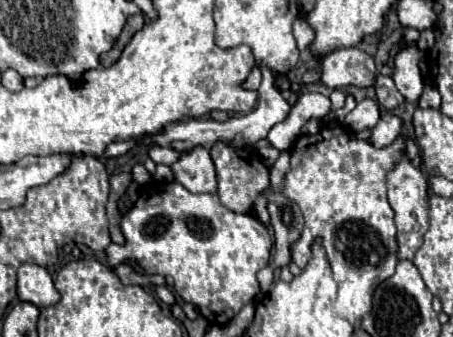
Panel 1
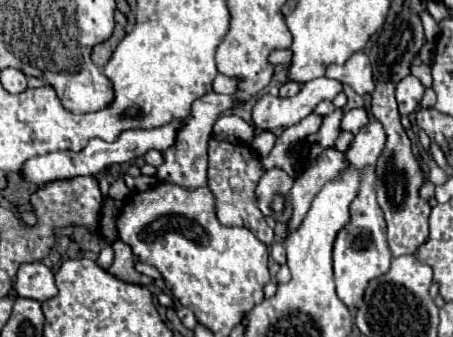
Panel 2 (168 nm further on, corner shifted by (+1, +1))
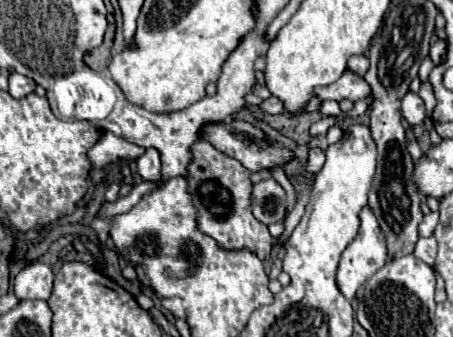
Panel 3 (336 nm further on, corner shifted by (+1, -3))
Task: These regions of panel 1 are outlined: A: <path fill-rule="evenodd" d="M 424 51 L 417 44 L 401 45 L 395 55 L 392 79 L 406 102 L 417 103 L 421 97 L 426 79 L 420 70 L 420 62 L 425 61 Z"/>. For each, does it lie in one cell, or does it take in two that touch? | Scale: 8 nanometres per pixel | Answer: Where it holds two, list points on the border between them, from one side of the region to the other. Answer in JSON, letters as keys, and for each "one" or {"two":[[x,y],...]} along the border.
{"A":"one"}

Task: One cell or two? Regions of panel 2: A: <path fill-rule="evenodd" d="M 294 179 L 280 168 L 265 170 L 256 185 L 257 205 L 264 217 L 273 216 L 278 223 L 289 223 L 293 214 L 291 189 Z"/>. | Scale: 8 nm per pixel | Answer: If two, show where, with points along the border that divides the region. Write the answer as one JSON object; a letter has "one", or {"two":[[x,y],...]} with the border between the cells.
{"A":"one"}

